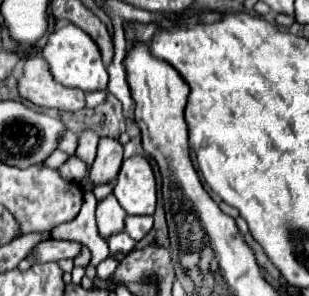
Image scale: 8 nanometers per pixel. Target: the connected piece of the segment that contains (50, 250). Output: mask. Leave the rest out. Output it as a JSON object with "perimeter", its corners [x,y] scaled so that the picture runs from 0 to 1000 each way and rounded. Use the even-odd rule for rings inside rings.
{"perimeter":[[[142,811],[129,824],[110,831],[104,865],[117,872],[117,885],[188,885],[201,872],[246,872],[265,851],[265,824],[259,818],[233,818],[233,811]]]}

